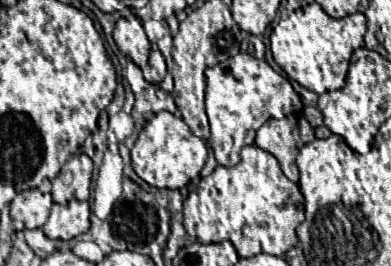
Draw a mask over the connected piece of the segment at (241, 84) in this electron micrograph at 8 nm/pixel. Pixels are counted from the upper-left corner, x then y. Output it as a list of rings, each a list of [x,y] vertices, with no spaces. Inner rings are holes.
[[[235,54],[229,60],[207,68],[207,116],[209,116],[210,138],[208,144],[215,152],[215,158],[221,166],[235,166],[239,152],[245,146],[251,146],[255,132],[269,120],[281,120],[289,114],[301,112],[303,104],[299,94],[293,90],[289,80],[275,72],[265,60],[257,60],[249,54]]]

